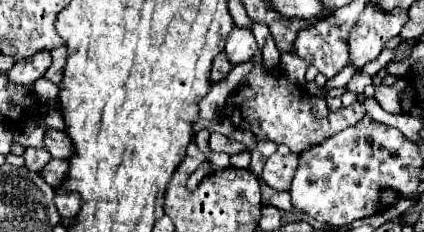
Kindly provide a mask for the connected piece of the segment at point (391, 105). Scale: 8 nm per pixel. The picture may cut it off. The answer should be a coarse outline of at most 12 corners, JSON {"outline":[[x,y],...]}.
{"outline":[[377,86],[375,100],[391,114],[405,114],[398,98],[398,87],[391,86]]}

